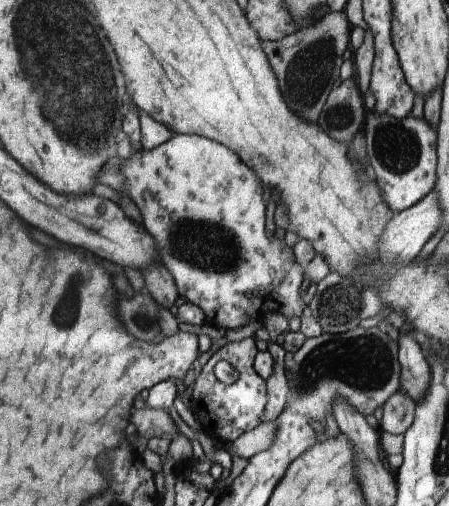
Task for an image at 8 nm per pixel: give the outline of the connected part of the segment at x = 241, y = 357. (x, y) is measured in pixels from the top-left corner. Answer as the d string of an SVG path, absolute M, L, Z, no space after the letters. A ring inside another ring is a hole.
M254 337L229 342L213 354L196 378L191 395L192 405L198 415L202 430L213 442L233 443L261 423L267 403L267 392L265 380L258 376L253 367L257 354ZM220 361L228 361L237 370L239 375L234 384L221 383L215 377L214 365Z

